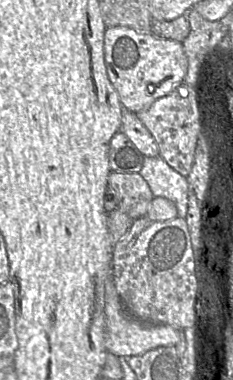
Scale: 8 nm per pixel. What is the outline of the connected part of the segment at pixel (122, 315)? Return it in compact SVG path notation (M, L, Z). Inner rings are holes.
M113 277L106 279L105 283L105 347L117 357L131 357L143 355L144 353L158 347L173 347L183 340L183 332L170 325L155 325L143 323L132 318L126 311L120 296L116 290Z

